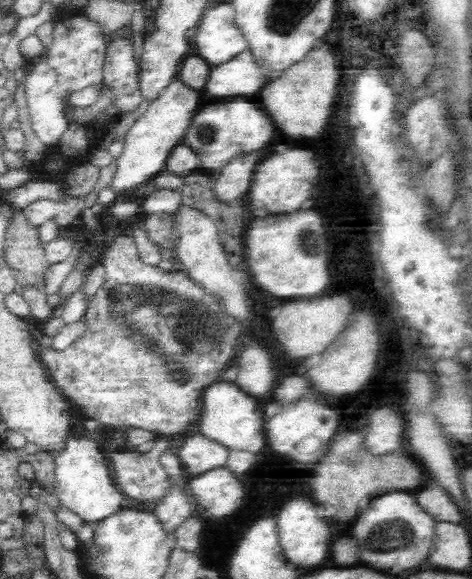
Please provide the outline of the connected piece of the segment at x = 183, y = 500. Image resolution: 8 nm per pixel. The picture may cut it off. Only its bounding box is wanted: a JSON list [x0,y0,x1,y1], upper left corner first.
[153,485,195,533]

